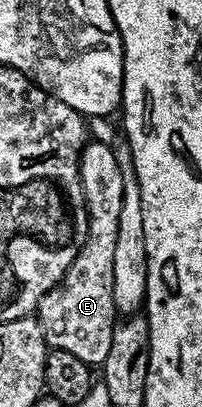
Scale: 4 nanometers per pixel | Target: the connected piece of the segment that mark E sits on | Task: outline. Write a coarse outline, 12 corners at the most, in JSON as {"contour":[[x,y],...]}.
{"contour":[[110,142],[79,155],[87,240],[41,297],[48,348],[102,365],[117,322],[125,181]]}

